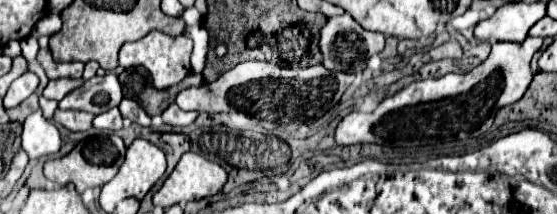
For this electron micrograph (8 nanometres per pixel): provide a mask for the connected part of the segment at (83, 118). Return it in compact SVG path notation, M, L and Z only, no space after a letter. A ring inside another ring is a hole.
M57 109L53 115L53 121L61 123L69 131L85 131L91 127L93 117L95 117L93 113L85 113L85 111L61 111L61 109Z

